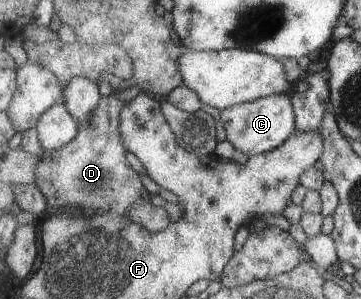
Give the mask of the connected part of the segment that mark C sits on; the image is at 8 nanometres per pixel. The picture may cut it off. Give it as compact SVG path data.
M276 94L253 102L230 106L220 111L220 121L227 140L248 157L265 154L280 147L298 130L297 116L290 94Z

